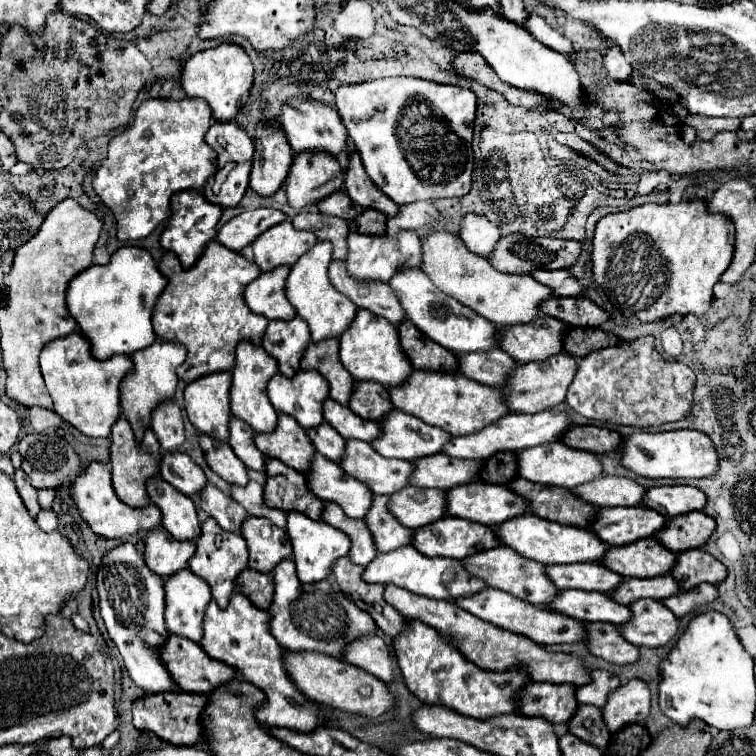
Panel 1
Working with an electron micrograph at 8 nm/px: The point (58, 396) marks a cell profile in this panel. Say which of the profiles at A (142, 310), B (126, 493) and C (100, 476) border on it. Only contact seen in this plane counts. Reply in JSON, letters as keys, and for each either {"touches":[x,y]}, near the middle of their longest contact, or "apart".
{"A":{"touches":[91,352]},"B":{"touches":[112,425]},"C":"apart"}

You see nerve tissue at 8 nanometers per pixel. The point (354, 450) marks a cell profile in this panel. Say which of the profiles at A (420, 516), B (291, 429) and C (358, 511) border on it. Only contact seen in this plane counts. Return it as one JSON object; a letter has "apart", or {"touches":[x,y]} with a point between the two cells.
{"A":{"touches":[399,489]},"B":"apart","C":{"touches":[355,479]}}

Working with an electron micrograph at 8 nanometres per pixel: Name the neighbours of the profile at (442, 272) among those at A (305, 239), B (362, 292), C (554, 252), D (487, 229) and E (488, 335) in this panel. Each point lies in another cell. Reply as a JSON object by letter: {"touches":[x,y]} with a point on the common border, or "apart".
{"A":"apart","B":"apart","C":{"touches":[504,271]},"D":{"touches":[469,249]},"E":{"touches":[456,299]}}

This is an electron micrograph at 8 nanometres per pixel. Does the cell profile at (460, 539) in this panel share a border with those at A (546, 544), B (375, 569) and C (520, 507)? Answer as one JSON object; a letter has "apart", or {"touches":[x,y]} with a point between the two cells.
{"A":{"touches":[495,536]},"B":{"touches":[432,557]},"C":{"touches":[470,520]}}

